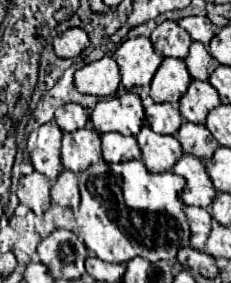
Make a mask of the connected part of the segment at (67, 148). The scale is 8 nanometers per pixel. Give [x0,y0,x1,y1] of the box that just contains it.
[62,128,100,172]

